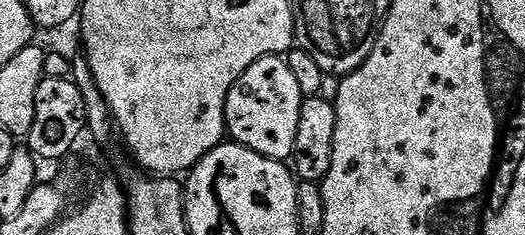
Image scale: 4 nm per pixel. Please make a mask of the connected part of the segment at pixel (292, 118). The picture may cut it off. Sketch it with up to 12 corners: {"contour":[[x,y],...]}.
{"contour":[[264,57],[231,87],[225,128],[238,145],[288,162],[299,82]]}

